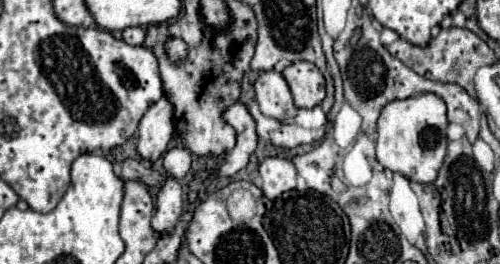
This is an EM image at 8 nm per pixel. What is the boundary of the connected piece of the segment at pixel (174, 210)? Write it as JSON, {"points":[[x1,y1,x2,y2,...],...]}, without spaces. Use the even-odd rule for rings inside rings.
{"points":[[168,178,164,186,158,192,158,204,156,204,156,214,152,218,152,230,156,238,166,236,174,230,178,218,182,212,182,188,176,178]]}

